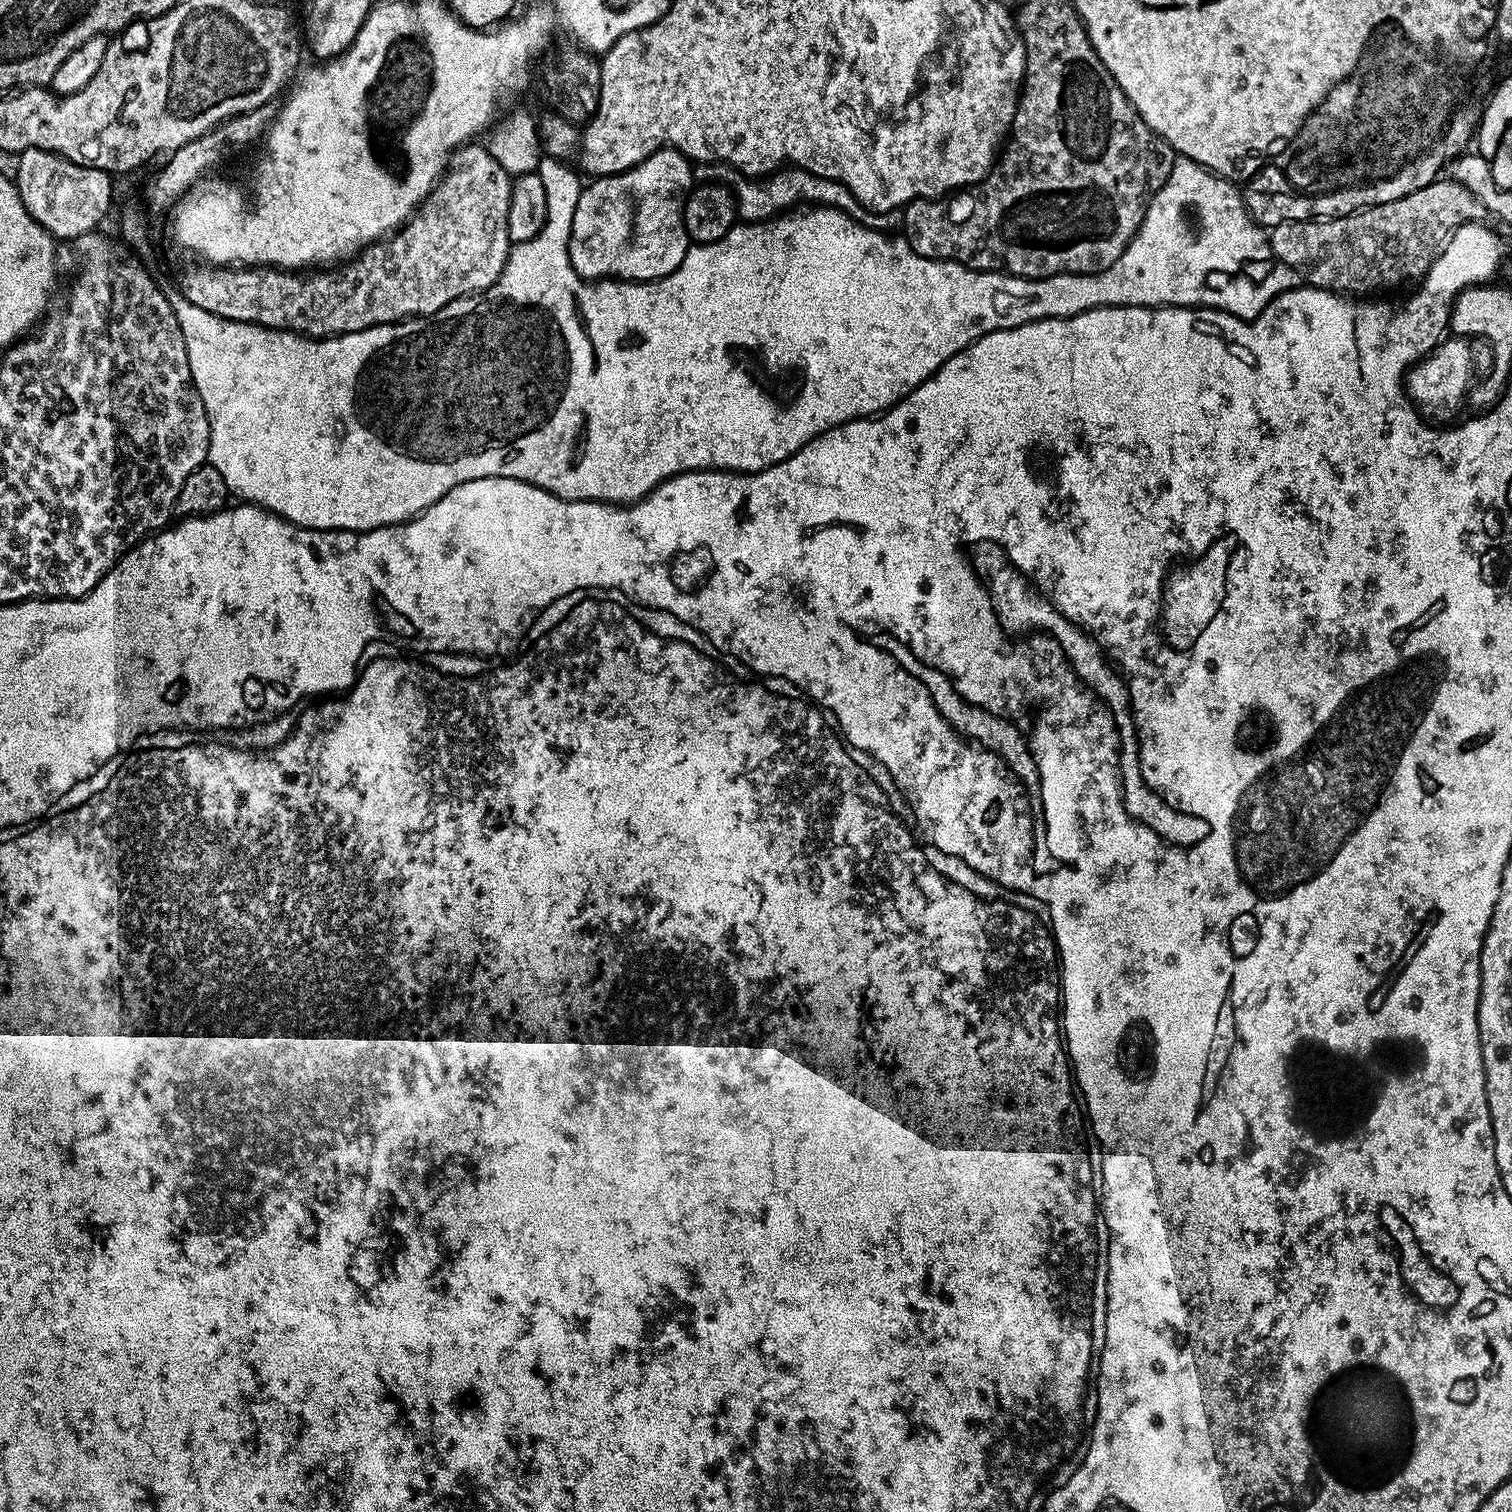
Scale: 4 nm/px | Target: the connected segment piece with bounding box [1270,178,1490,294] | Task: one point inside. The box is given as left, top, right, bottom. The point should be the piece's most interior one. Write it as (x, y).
(1381, 247)

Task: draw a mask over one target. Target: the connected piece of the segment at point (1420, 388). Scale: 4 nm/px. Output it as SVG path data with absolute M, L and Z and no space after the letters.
M1457 336L1449 338L1441 341L1423 360L1417 361L1408 370L1404 380L1405 391L1417 411L1425 419L1436 422L1449 421L1446 419L1453 416L1460 406L1460 400L1463 396L1465 399L1473 383L1474 356L1471 343Z

